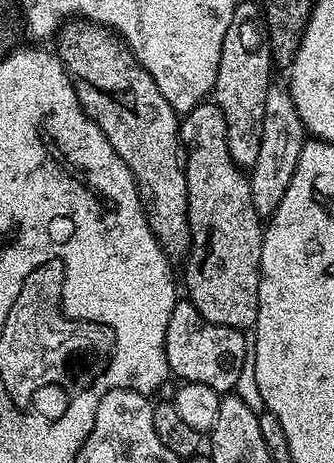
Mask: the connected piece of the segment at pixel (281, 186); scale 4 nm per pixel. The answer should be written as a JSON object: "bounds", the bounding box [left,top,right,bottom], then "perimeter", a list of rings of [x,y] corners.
{"bounds":[248,84,306,216],"perimeter":[[[277,84],[270,85],[263,116],[263,144],[248,175],[251,200],[258,214],[272,216],[279,208],[279,200],[283,200],[283,192],[287,192],[291,176],[295,176],[295,164],[299,164],[299,152],[303,152],[306,141],[305,125],[295,110],[295,100],[289,95],[288,89],[281,87],[280,90]]]}

